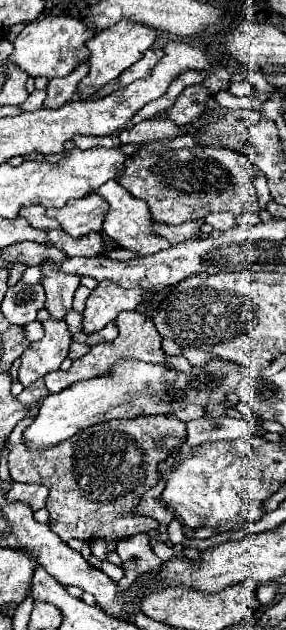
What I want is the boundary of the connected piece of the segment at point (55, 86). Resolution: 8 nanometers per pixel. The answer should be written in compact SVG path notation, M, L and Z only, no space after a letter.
M82 63L80 67L76 67L68 77L62 77L62 79L50 79L48 83L48 97L44 101L44 107L50 107L50 109L58 109L62 105L66 105L68 101L72 101L74 93L76 93L76 85L86 77L86 73L90 71L90 65L88 63Z

